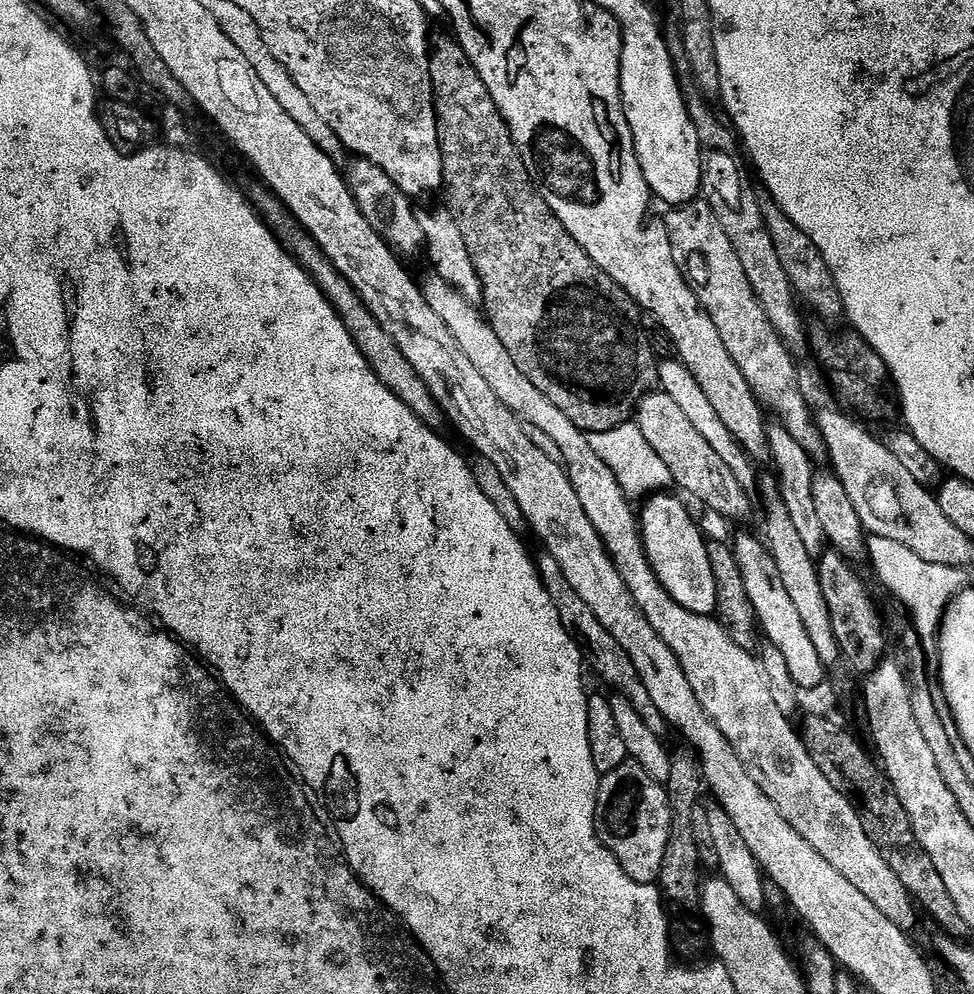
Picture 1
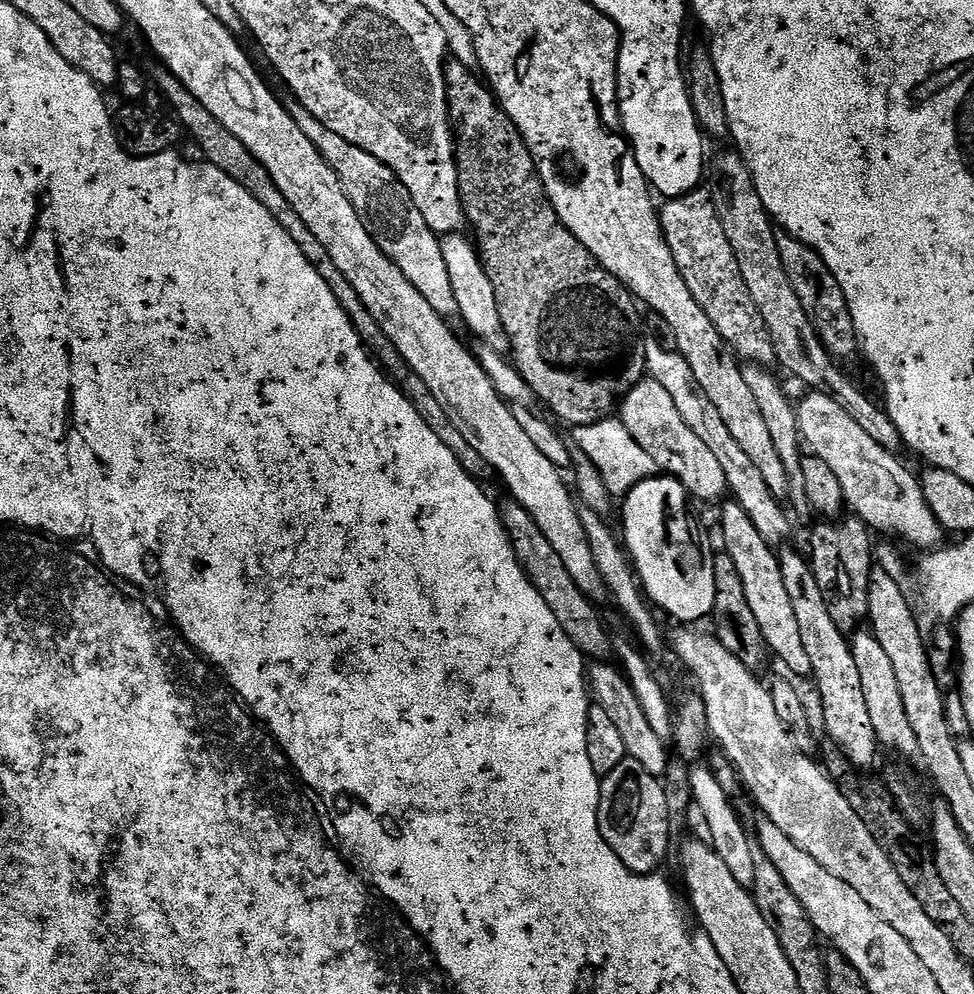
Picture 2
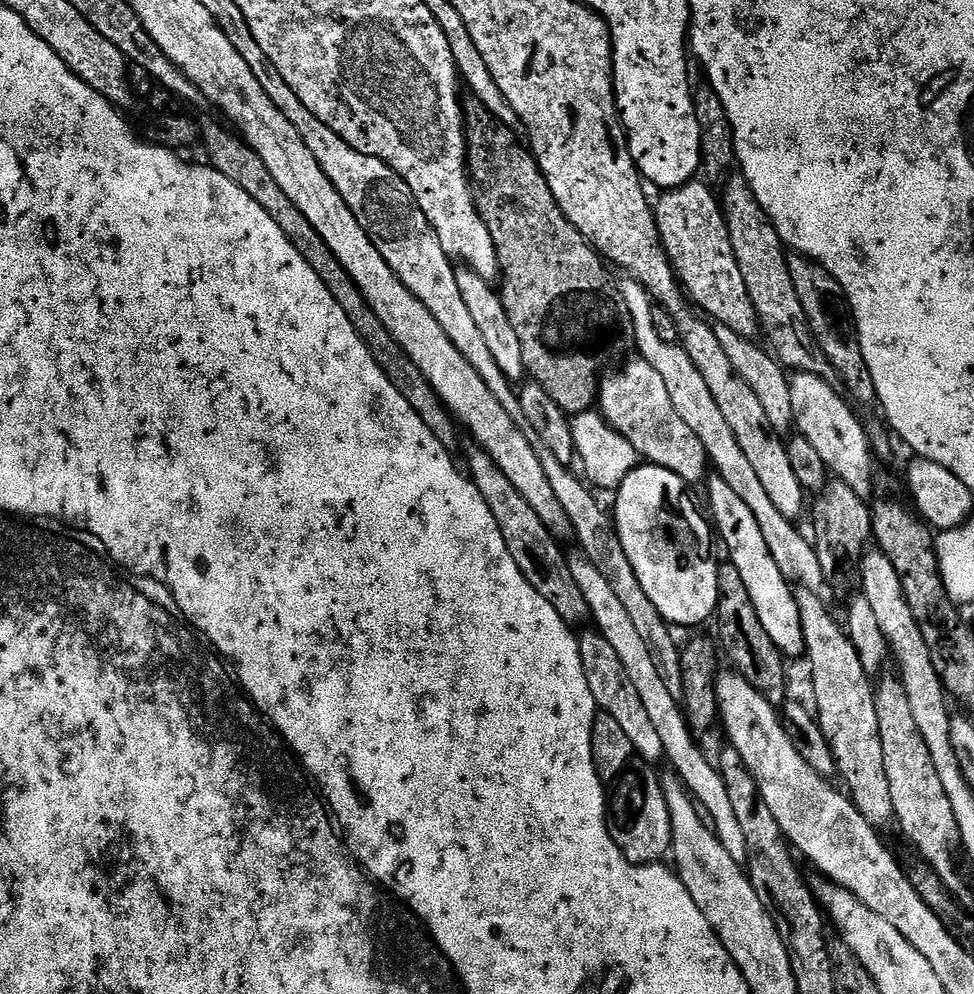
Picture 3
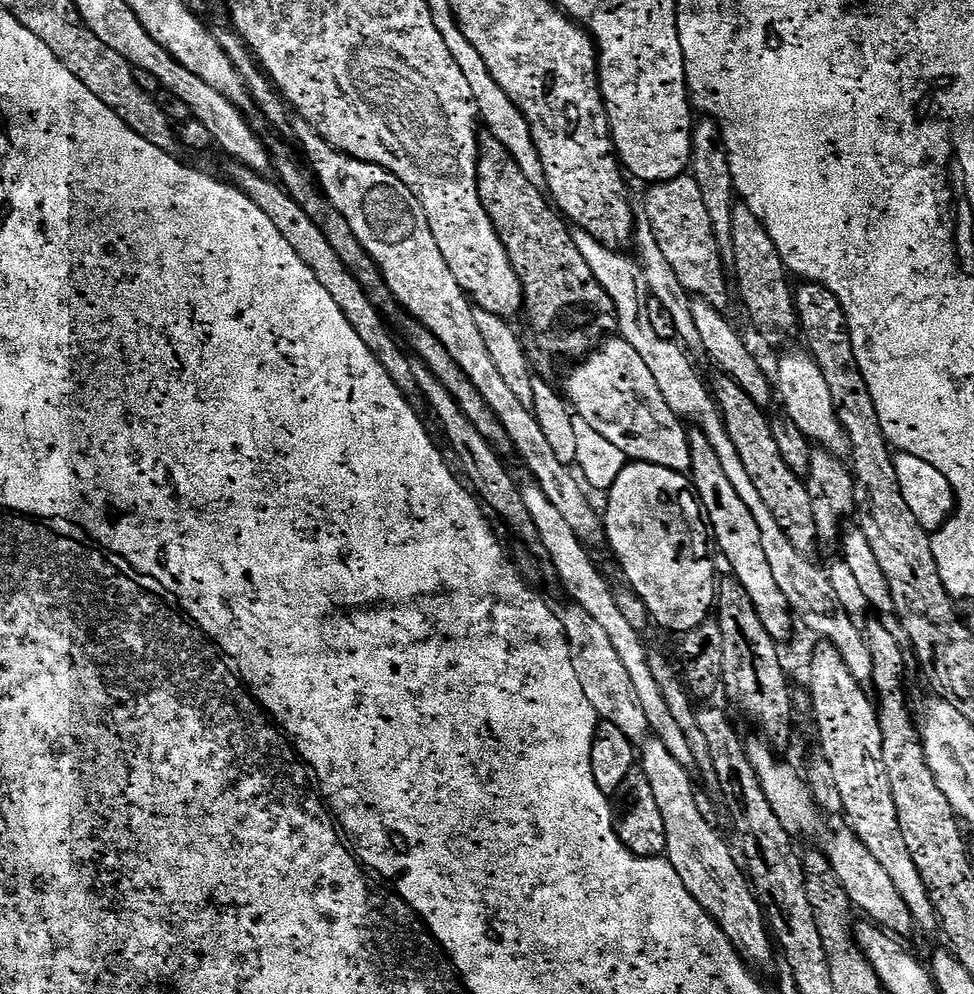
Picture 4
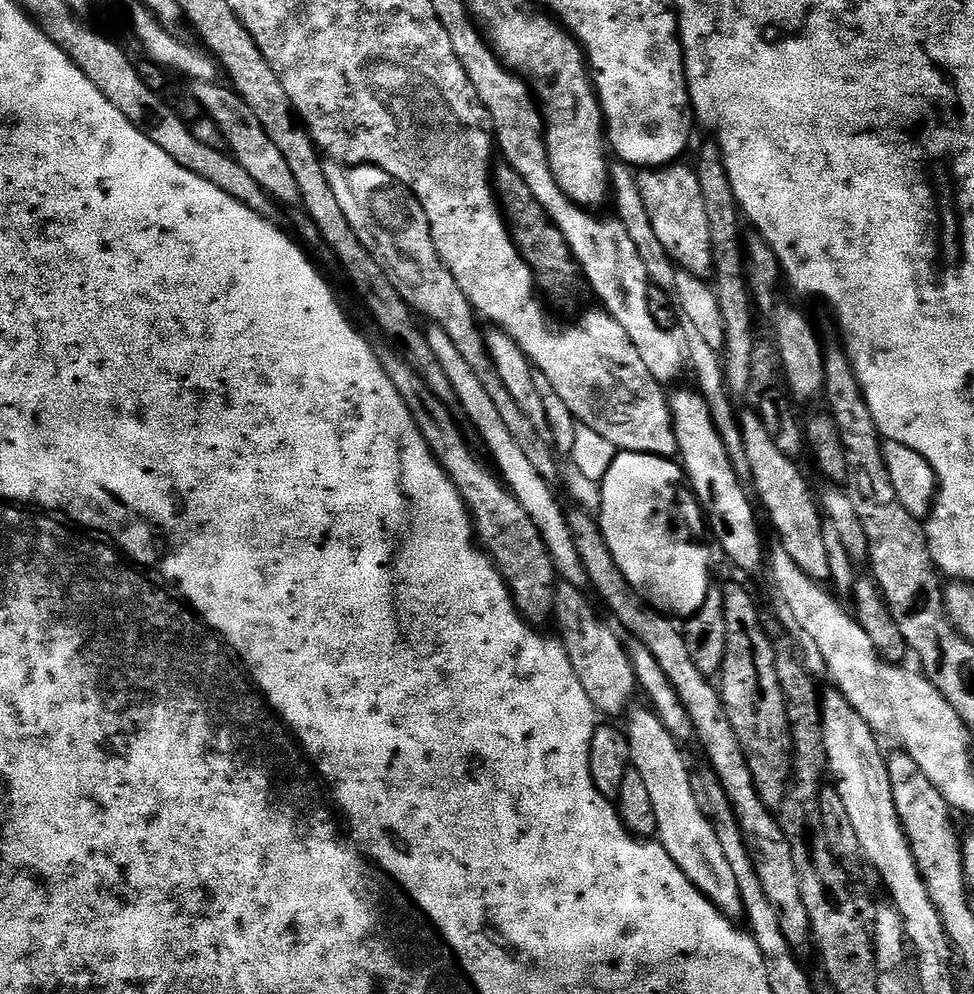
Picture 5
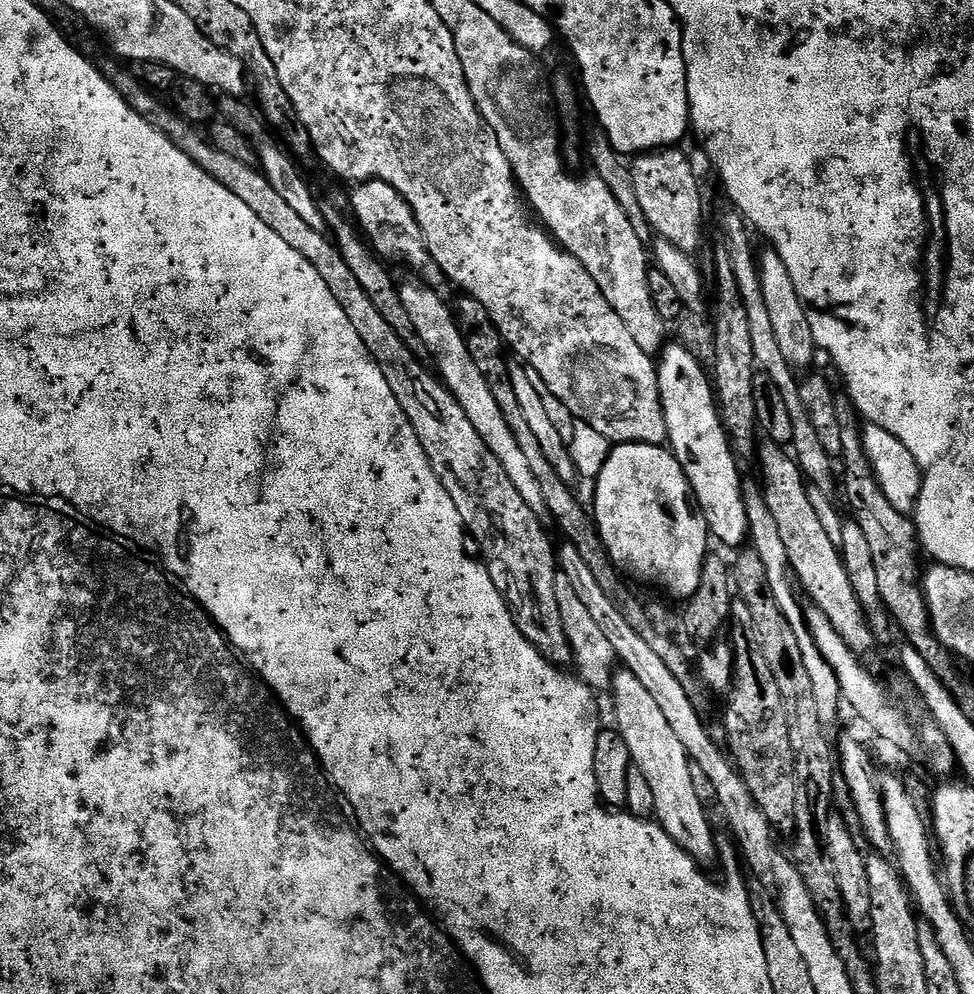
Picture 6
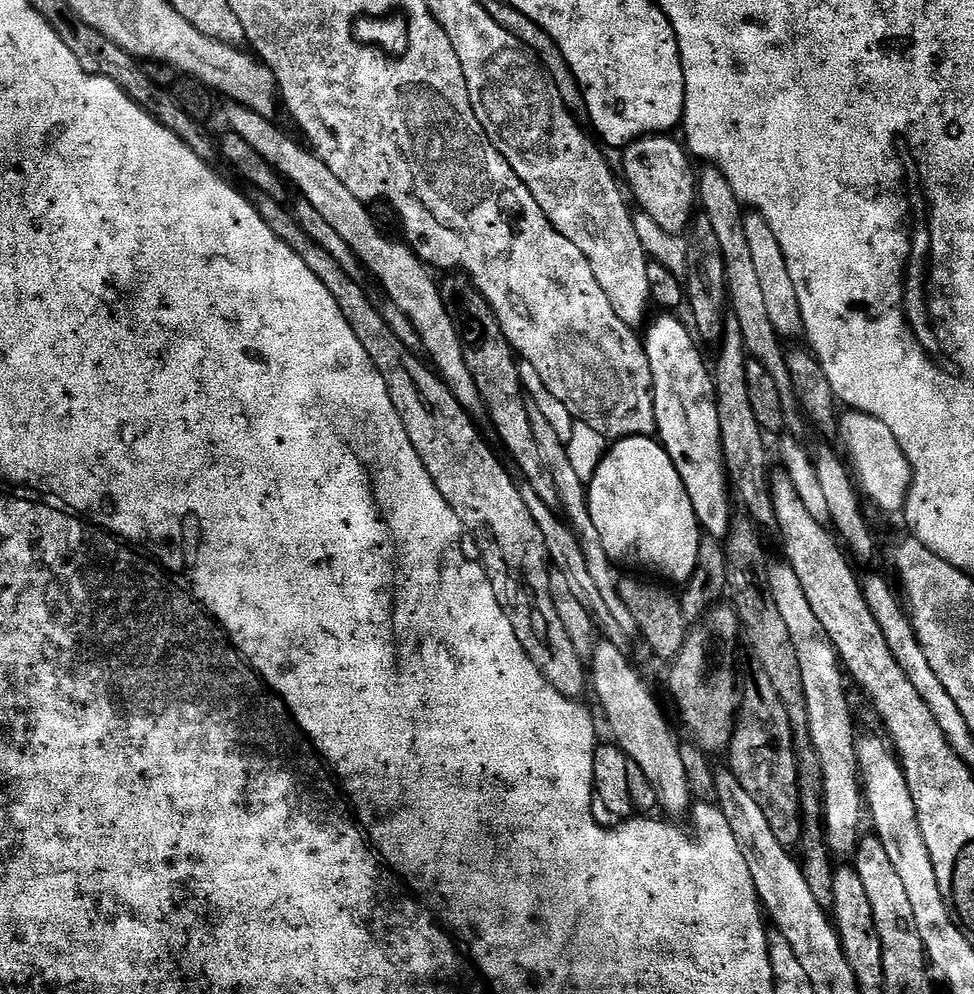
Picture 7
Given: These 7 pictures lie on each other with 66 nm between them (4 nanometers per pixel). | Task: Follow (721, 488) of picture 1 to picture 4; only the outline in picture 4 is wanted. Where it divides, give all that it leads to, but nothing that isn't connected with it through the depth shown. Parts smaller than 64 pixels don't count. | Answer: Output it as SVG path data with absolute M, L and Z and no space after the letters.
M622 338L605 339L595 352L577 364L580 365L568 376L566 391L575 415L590 422L602 438L614 442L629 461L691 473L689 429L685 421L666 406L666 398L662 398L654 374L650 374L646 362L642 362L630 342Z

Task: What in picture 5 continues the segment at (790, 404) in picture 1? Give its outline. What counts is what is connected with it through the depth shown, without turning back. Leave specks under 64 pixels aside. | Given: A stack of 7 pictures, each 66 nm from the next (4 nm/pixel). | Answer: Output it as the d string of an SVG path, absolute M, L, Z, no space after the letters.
M677 162L655 170L644 170L638 176L640 189L642 190L642 202L646 202L646 214L650 214L650 223L654 225L654 234L658 237L658 242L662 242L662 250L672 260L673 264L679 266L683 271L694 274L701 278L711 277L712 274L712 243L710 242L710 218L706 218L706 202L702 202L702 186L698 186L698 178L691 167L688 168L684 162Z

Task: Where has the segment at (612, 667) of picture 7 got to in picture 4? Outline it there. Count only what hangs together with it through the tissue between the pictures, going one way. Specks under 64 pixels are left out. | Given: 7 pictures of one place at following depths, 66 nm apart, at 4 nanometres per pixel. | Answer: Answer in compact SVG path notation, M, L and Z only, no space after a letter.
M648 738L642 744L642 751L638 756L638 766L646 774L650 787L654 790L654 799L658 801L658 811L662 813L662 822L666 822L666 859L672 863L674 870L678 870L678 878L682 878L682 886L690 890L694 902L710 914L710 918L730 938L737 952L744 957L749 965L768 964L774 956L774 940L770 935L764 909L756 899L752 885L742 867L741 861L732 857L728 844L716 833L716 828L700 813L700 804L696 801L696 788L692 785L689 769L678 762L670 751L657 738Z

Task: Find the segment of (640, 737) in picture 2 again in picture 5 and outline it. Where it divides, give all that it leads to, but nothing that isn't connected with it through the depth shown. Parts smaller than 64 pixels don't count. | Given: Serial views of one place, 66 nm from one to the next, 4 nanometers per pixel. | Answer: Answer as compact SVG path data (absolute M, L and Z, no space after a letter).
M559 581L556 585L553 615L560 626L562 632L560 638L575 673L578 674L578 680L583 690L589 695L597 713L606 718L616 718L612 716L629 711L628 706L638 690L636 675L629 660L627 647L600 621L584 594L572 583Z

